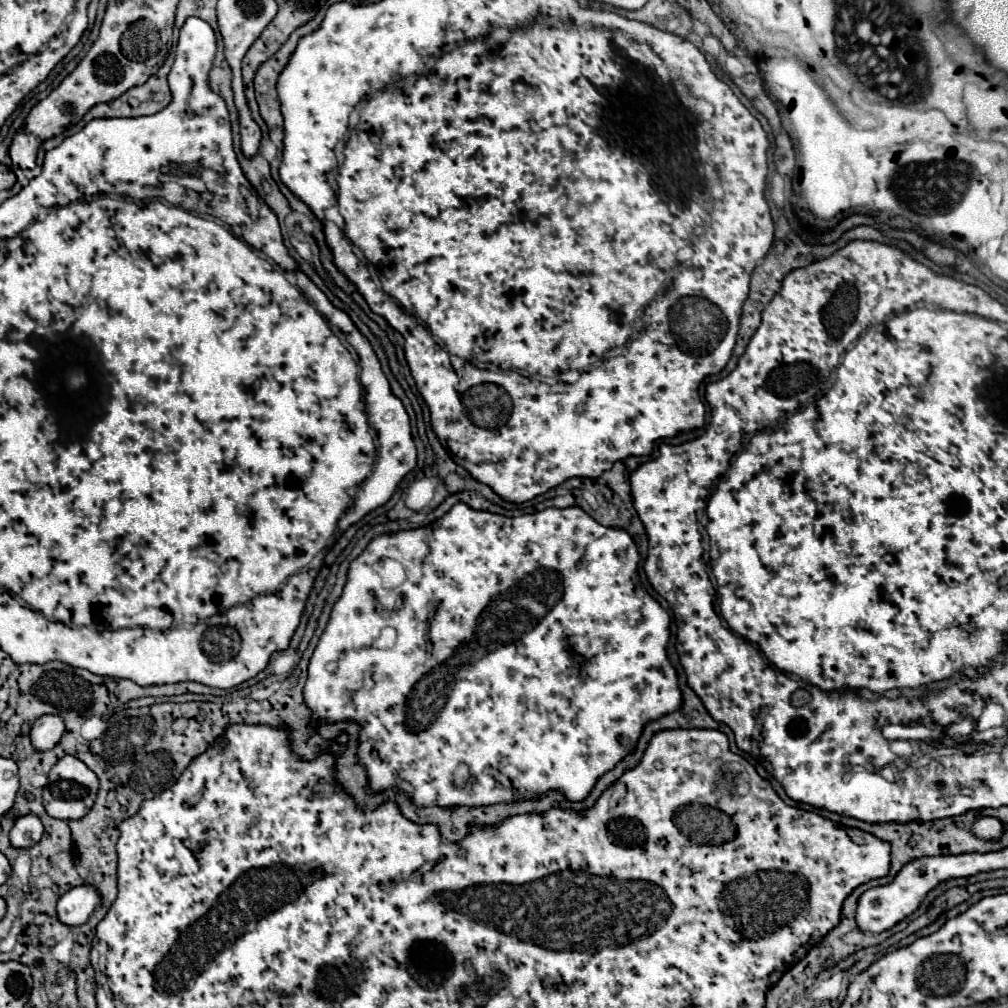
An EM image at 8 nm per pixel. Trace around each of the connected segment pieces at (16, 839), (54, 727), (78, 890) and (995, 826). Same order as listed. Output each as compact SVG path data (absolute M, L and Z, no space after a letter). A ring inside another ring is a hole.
M34 814L20 816L14 828L10 830L10 842L14 848L30 848L38 844L40 838L42 838L42 822Z
M42 716L34 722L30 730L30 740L34 750L52 750L64 734L64 722L60 716Z
M88 884L76 886L60 896L56 906L58 920L68 926L80 926L90 918L90 914L98 904L100 904L100 894L94 886Z
M980 816L974 820L974 824L970 826L970 832L976 836L976 838L982 838L986 842L990 840L998 840L1002 838L1004 834L1004 826L998 818L988 818L988 816Z

